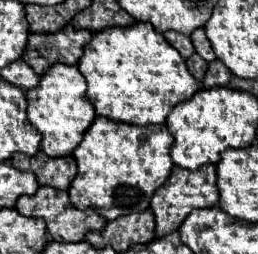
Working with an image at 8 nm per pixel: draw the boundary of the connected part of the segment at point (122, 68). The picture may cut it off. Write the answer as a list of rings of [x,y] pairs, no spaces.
[[[136,22],[128,28],[106,28],[96,32],[94,38],[86,44],[86,54],[78,62],[78,70],[88,82],[88,98],[94,104],[98,116],[136,126],[164,124],[176,104],[192,98],[202,88],[202,84],[188,72],[186,62],[178,50],[174,50],[174,46],[170,46],[166,38],[148,22]]]

